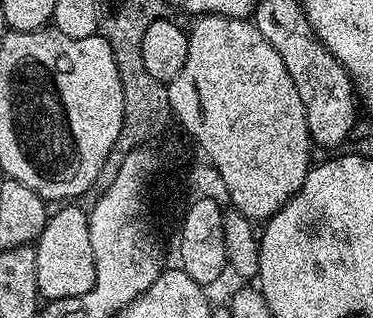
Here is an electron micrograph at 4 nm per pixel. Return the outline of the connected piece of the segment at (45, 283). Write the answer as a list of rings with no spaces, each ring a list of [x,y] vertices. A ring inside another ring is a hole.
[[[63,204],[56,210],[59,211],[48,217],[39,241],[34,243],[37,288],[44,299],[53,302],[62,298],[80,298],[93,288],[97,276],[93,252],[96,239],[91,235],[93,227],[88,211],[79,204]]]

